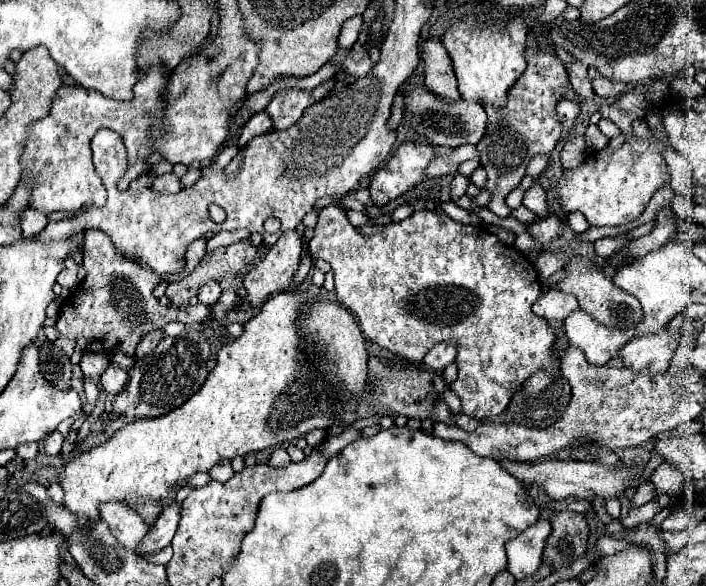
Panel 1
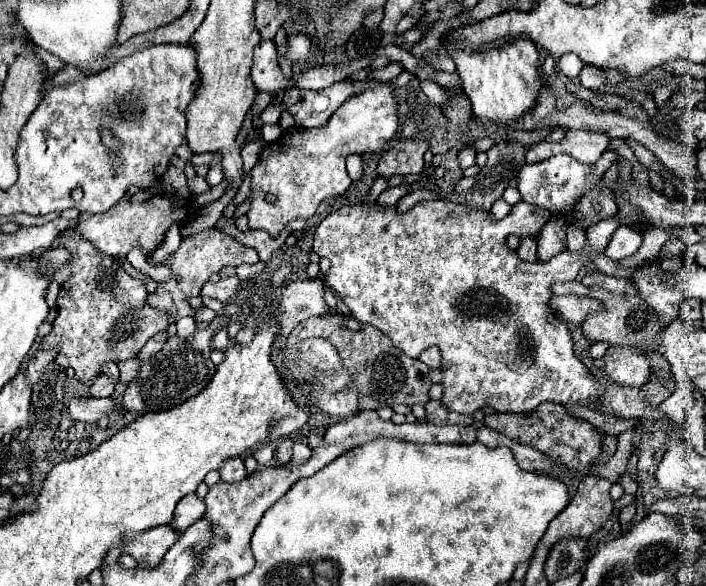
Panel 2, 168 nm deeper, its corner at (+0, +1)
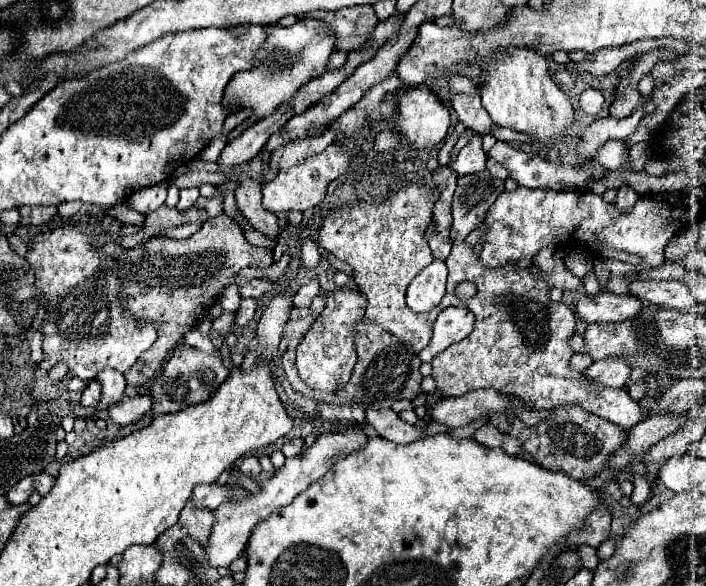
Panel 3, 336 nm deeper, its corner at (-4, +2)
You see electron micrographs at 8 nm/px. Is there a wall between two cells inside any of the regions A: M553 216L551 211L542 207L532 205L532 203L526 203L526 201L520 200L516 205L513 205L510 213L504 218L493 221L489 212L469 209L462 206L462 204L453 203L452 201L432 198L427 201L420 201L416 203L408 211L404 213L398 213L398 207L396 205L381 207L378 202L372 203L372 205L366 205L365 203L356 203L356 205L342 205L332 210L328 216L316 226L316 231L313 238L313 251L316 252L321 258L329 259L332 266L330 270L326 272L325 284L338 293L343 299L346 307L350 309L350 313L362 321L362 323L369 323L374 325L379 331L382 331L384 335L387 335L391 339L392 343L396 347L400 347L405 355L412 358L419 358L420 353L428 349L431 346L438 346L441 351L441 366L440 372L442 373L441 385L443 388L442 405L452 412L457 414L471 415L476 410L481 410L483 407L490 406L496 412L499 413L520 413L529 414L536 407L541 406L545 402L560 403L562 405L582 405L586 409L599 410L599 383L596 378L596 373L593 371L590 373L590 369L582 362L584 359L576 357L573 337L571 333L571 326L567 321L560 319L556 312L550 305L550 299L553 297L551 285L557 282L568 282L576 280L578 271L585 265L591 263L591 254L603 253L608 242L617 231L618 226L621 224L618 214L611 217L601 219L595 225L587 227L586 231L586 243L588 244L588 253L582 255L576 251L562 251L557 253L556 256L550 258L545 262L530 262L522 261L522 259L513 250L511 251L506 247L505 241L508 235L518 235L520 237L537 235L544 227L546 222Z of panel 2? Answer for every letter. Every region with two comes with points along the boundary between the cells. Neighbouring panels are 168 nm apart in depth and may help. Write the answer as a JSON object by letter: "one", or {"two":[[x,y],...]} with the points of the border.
{"A":"one"}

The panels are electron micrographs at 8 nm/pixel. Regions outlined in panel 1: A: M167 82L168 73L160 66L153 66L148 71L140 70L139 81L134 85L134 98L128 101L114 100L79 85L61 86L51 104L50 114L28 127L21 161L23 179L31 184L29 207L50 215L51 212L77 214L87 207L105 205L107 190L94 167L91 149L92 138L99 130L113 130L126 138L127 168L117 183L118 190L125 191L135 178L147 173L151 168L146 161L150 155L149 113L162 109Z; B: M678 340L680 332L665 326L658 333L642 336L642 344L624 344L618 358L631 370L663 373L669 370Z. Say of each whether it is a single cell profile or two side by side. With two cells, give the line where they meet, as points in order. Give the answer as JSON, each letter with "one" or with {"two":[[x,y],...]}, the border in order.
{"A":"one","B":"one"}

